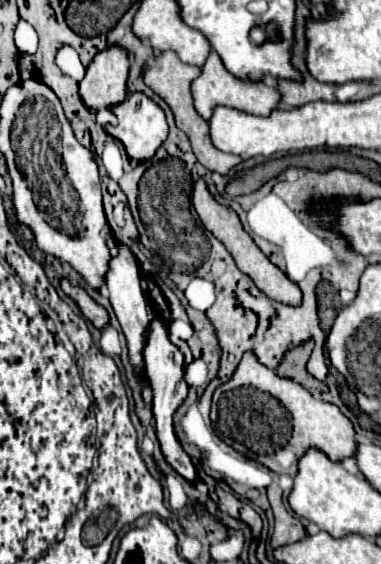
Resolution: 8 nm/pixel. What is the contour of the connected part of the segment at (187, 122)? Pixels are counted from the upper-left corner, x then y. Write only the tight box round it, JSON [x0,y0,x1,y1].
[143,50,243,176]

